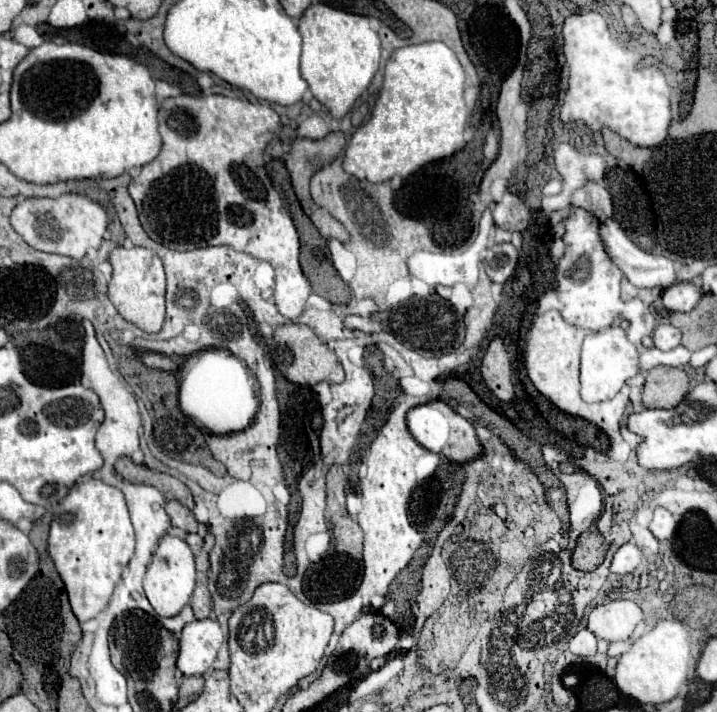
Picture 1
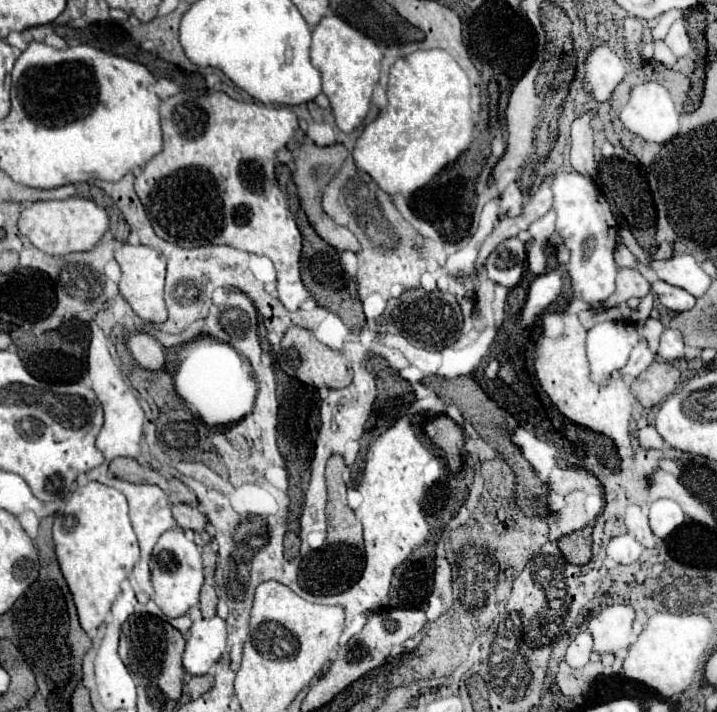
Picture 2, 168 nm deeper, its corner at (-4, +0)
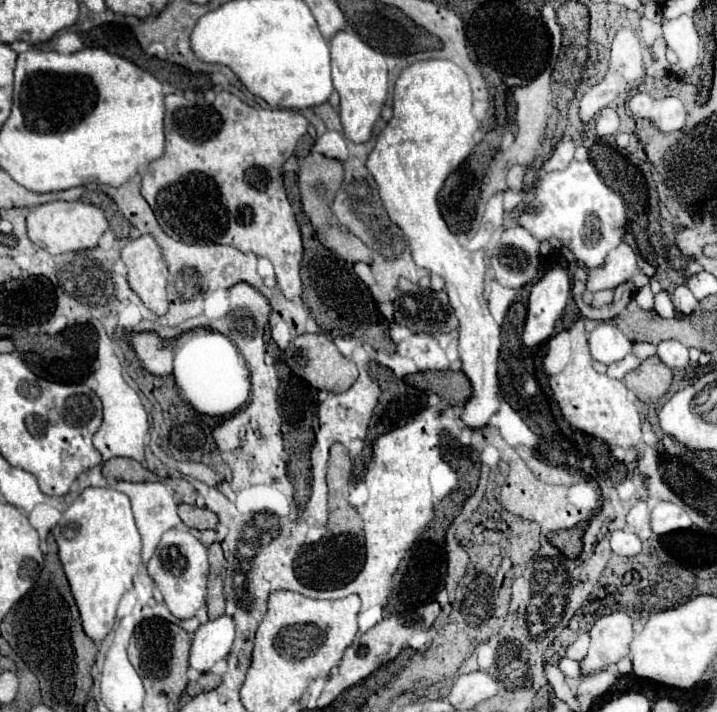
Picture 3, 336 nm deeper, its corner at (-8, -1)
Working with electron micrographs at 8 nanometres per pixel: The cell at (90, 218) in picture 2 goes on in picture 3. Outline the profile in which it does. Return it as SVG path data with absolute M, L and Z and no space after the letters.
M52 201L52 203L34 207L26 219L26 225L28 225L28 237L32 239L32 243L40 245L42 249L46 249L52 255L60 255L60 253L68 253L68 251L94 249L98 245L98 239L108 229L108 219L92 203Z

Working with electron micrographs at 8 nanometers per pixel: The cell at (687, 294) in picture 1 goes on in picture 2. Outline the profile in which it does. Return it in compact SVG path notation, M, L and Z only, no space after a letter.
M654 280L650 288L658 296L660 304L666 306L668 310L674 310L674 312L690 310L694 306L694 302L696 302L696 298L692 294L688 294L686 290L676 288L676 286L670 286L670 284L662 282L662 280Z

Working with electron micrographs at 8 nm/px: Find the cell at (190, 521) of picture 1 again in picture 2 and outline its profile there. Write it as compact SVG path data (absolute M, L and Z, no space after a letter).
M178 502L172 506L172 514L174 514L178 526L184 530L202 532L206 528L206 516L196 506L188 506L188 504Z

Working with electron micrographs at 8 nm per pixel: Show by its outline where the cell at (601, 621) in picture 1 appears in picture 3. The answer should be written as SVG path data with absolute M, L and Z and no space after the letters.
M614 611L600 617L590 629L590 649L582 661L582 673L600 671L612 663L618 663L628 655L632 643L632 619L624 611Z

